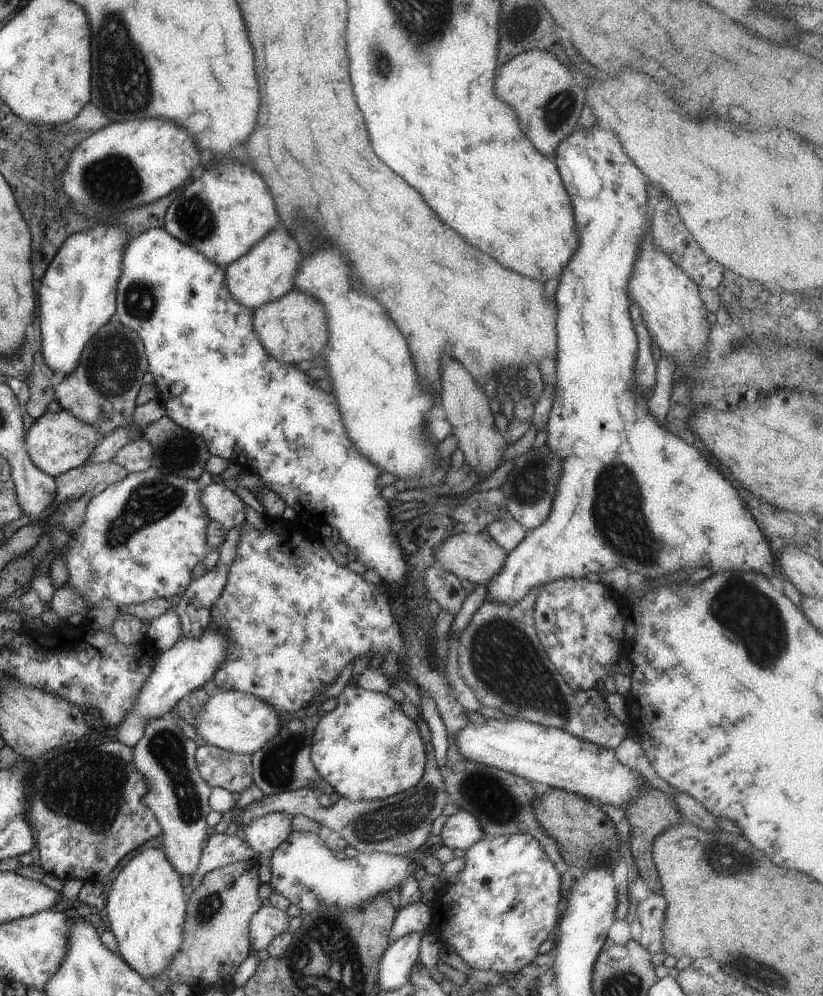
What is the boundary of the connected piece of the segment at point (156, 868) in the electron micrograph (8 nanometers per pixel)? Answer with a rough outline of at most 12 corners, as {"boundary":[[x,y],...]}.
{"boundary":[[150,848],[106,910],[118,954],[162,978],[182,946],[182,875]]}

